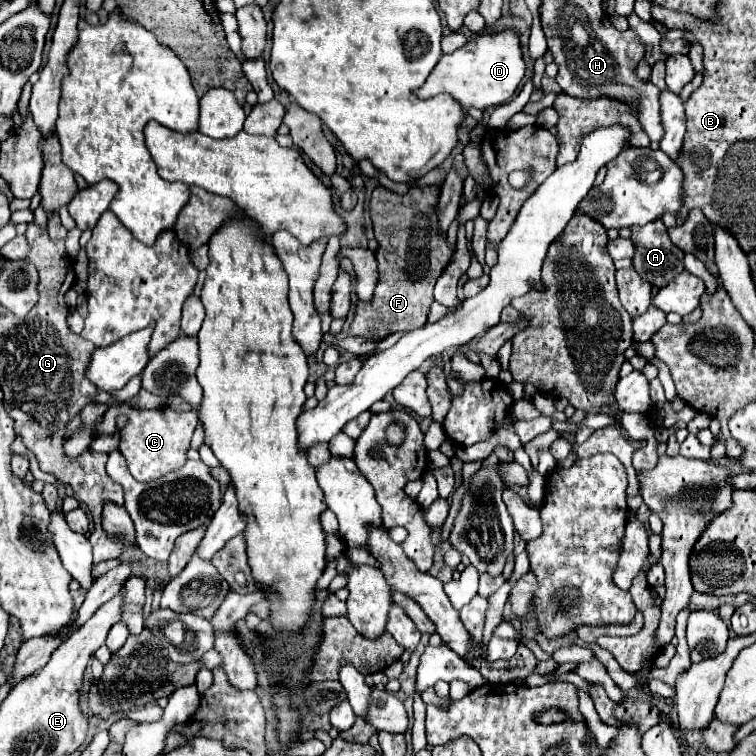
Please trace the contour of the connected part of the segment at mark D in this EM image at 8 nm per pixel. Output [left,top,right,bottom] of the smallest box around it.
[417,27,527,111]

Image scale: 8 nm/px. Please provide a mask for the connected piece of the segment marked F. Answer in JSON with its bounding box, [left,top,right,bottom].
[347,187,455,341]

